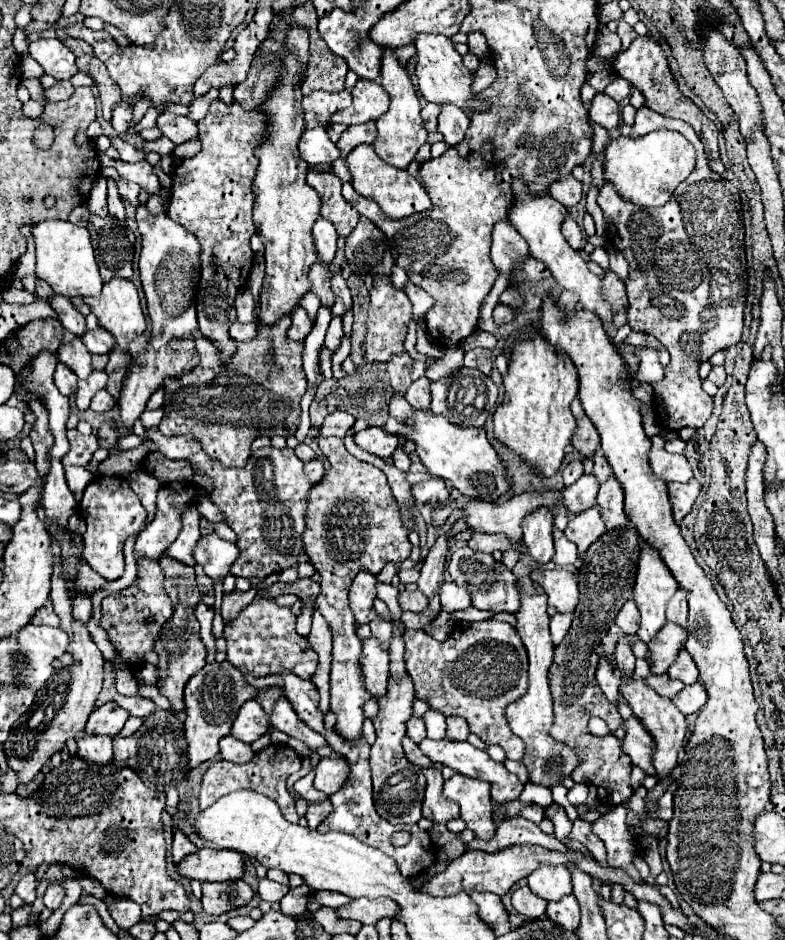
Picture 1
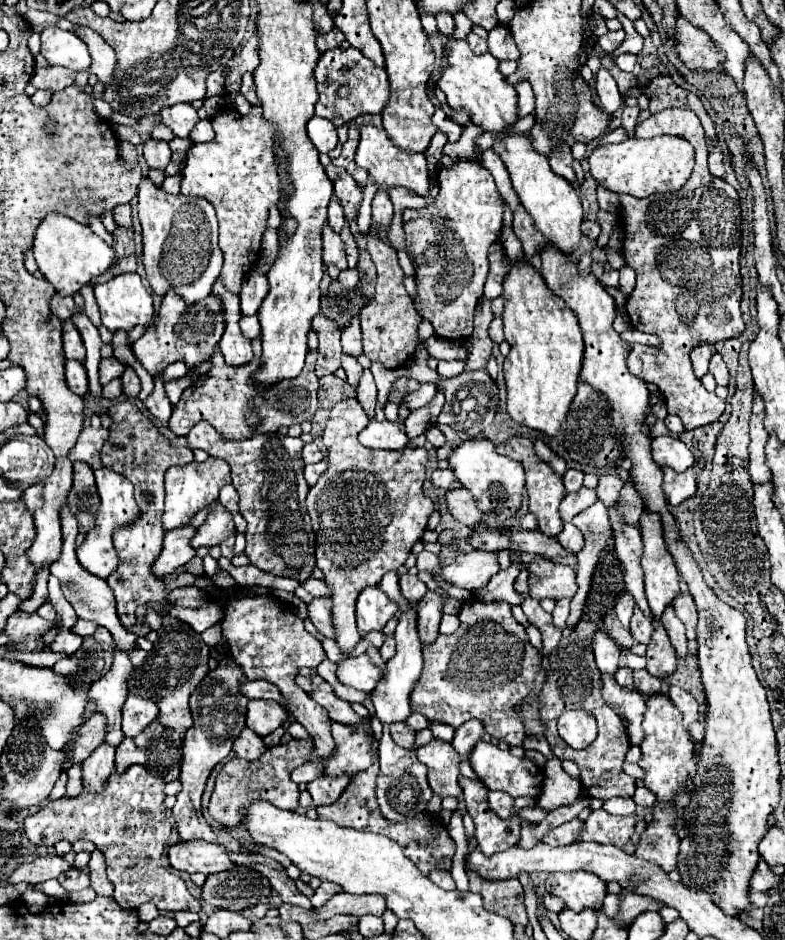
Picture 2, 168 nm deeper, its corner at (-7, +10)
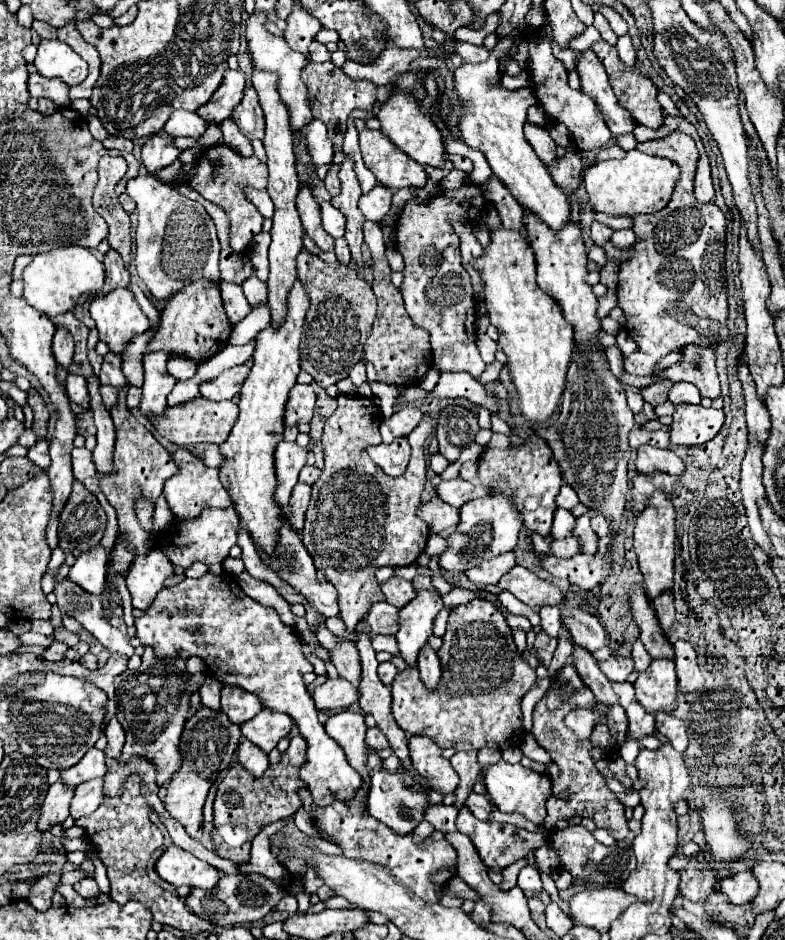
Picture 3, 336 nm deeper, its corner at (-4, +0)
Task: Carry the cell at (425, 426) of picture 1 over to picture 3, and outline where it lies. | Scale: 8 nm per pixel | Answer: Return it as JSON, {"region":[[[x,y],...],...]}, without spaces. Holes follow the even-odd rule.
{"region":[[[493,486],[487,496],[475,498],[467,504],[461,506],[461,522],[455,530],[455,534],[449,536],[451,548],[439,556],[439,566],[445,570],[457,572],[457,570],[469,570],[477,564],[481,564],[487,558],[513,552],[519,540],[519,530],[521,530],[521,512],[515,506],[515,498],[505,494],[503,488]]]}

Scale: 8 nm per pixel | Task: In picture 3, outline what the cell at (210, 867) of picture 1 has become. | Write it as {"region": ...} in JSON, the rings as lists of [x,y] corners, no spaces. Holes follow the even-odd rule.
{"region":[[[173,844],[157,860],[155,870],[163,880],[167,880],[173,886],[187,884],[191,888],[211,890],[221,878],[221,872],[217,868]]]}

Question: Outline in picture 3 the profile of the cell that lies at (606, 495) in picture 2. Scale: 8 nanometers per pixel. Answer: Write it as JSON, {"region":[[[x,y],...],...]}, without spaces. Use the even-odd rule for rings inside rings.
{"region":[[[597,512],[597,514],[591,518],[591,526],[593,526],[593,530],[599,534],[599,538],[609,536],[609,520],[607,520],[603,514]]]}

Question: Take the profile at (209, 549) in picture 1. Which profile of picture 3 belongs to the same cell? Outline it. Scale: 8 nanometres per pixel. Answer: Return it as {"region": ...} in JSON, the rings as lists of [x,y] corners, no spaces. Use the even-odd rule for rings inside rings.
{"region":[[[233,506],[221,510],[221,508],[205,508],[199,518],[191,522],[177,522],[177,534],[171,534],[159,538],[161,550],[167,554],[167,558],[181,568],[189,568],[193,562],[203,562],[207,566],[223,562],[229,556],[231,546],[237,542],[237,512]]]}

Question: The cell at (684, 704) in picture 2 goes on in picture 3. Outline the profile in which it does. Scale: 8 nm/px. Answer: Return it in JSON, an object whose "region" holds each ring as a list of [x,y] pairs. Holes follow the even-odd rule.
{"region":[[[659,710],[655,714],[655,720],[657,720],[657,730],[659,734],[663,734],[665,738],[669,738],[671,746],[679,752],[685,752],[687,744],[689,744],[689,736],[687,736],[687,728],[685,728],[685,722],[681,718],[677,718],[675,714],[671,712],[663,712]]]}

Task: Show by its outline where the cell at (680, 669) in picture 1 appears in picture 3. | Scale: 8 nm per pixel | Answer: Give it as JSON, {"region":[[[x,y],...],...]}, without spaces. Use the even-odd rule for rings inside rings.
{"region":[[[663,592],[661,596],[657,596],[653,600],[653,608],[657,614],[657,620],[665,632],[665,636],[669,638],[669,632],[675,624],[675,608],[673,608],[673,594],[671,592]]]}

